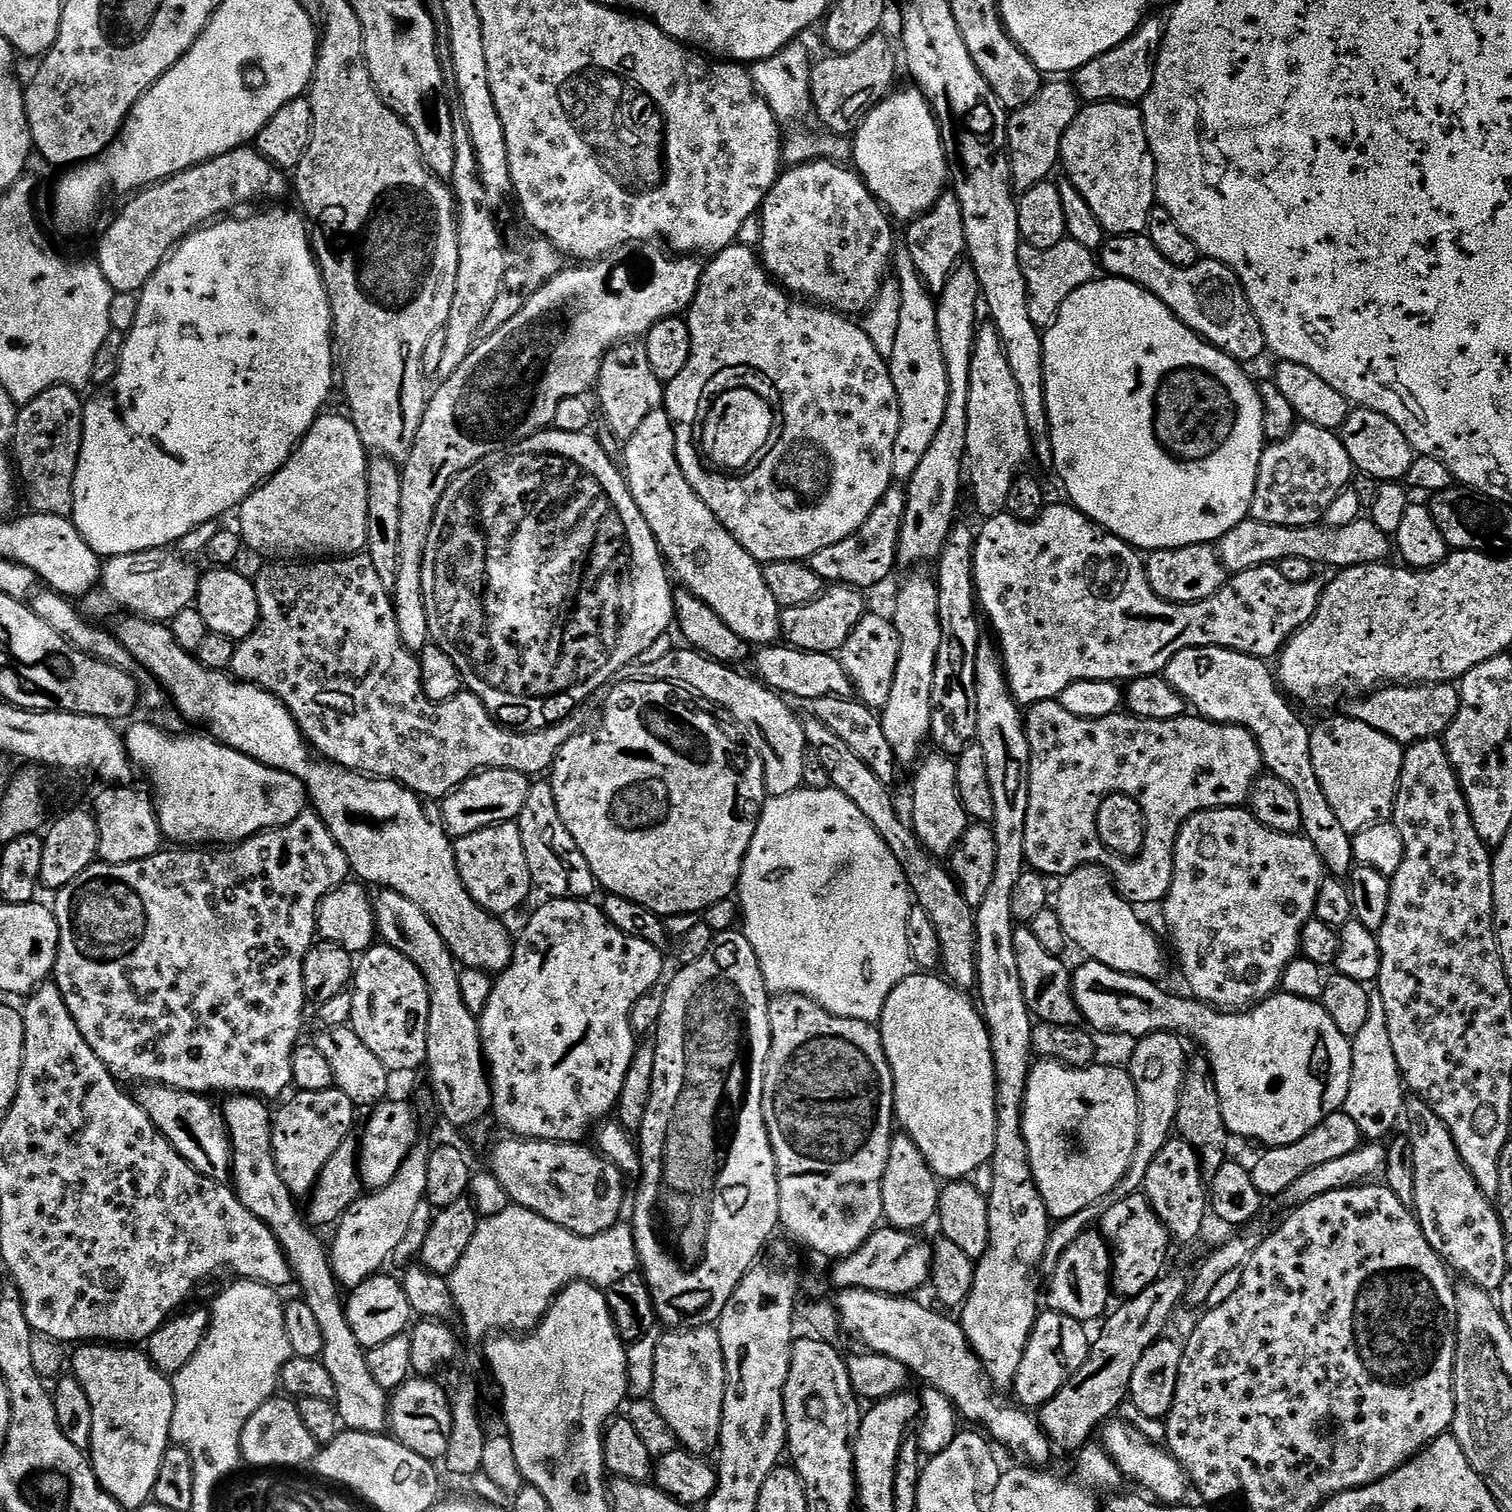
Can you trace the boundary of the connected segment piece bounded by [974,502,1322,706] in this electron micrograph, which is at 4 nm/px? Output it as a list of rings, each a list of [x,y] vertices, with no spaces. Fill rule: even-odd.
[[[1049,503],[1044,511],[1035,520],[1019,520],[1007,514],[989,516],[983,521],[980,532],[976,536],[976,599],[979,607],[988,615],[992,628],[996,631],[995,639],[998,641],[1000,657],[1004,659],[1004,673],[1008,679],[1008,689],[1017,704],[1031,706],[1040,700],[1055,700],[1074,682],[1083,680],[1110,680],[1113,682],[1131,682],[1143,676],[1159,676],[1163,673],[1165,666],[1178,654],[1187,648],[1229,648],[1235,652],[1241,652],[1247,656],[1259,656],[1261,658],[1279,657],[1288,639],[1297,632],[1314,614],[1314,610],[1320,601],[1322,591],[1321,585],[1315,579],[1295,584],[1288,582],[1280,573],[1279,567],[1264,564],[1261,568],[1247,568],[1244,572],[1235,573],[1225,584],[1223,584],[1213,596],[1202,602],[1193,604],[1171,604],[1158,594],[1150,586],[1146,578],[1144,560],[1141,553],[1132,545],[1120,540],[1113,532],[1107,532],[1100,525],[1094,523],[1088,516],[1072,507],[1071,503],[1064,504]]]

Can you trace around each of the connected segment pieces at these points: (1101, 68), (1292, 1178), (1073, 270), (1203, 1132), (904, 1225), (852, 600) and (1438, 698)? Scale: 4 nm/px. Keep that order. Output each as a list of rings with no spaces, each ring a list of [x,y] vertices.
[[[1153,18],[1145,19],[1136,29],[1136,33],[1126,42],[1114,46],[1114,50],[1106,50],[1106,54],[1095,56],[1086,66],[1074,73],[1076,95],[1088,104],[1131,104],[1143,101],[1144,95],[1154,82],[1156,55],[1160,52],[1162,24]]]
[[[1343,1110],[1332,1112],[1306,1138],[1298,1138],[1298,1142],[1290,1142],[1290,1146],[1282,1146],[1271,1150],[1264,1150],[1256,1160],[1256,1165],[1251,1165],[1250,1171],[1254,1186],[1258,1186],[1261,1196],[1265,1198],[1279,1198],[1306,1170],[1314,1170],[1314,1166],[1322,1166],[1326,1162],[1335,1162],[1345,1154],[1354,1154],[1362,1143],[1362,1137],[1354,1118]]]
[[[1067,238],[1058,242],[1058,246],[1050,246],[1050,250],[1038,250],[1021,243],[1018,258],[1028,287],[1030,322],[1034,322],[1034,326],[1041,330],[1046,330],[1056,321],[1062,302],[1066,302],[1074,290],[1091,282],[1098,272],[1098,260],[1093,249]]]
[[[1198,1056],[1193,1063],[1189,1063],[1184,1075],[1183,1090],[1179,1094],[1179,1110],[1176,1115],[1175,1131],[1177,1135],[1190,1142],[1192,1148],[1200,1153],[1200,1172],[1203,1174],[1203,1180],[1206,1184],[1212,1183],[1218,1170],[1227,1163],[1228,1156],[1228,1140],[1230,1141],[1230,1133],[1225,1126],[1225,1120],[1221,1114],[1221,1103],[1218,1102],[1217,1084],[1214,1082],[1212,1068],[1208,1064],[1207,1057]]]
[[[903,1134],[892,1137],[890,1158],[886,1162],[886,1174],[882,1178],[882,1206],[884,1220],[893,1228],[920,1230],[923,1224],[933,1223],[936,1207],[940,1205],[941,1185],[930,1170],[922,1150],[914,1146],[912,1139]]]
[[[832,586],[825,590],[816,600],[802,606],[783,609],[780,613],[780,634],[785,645],[801,648],[804,652],[839,653],[841,646],[846,642],[850,630],[865,616],[863,591],[847,586]]]
[[[1455,683],[1447,684],[1389,684],[1369,691],[1365,700],[1352,700],[1346,709],[1347,715],[1358,722],[1366,722],[1366,726],[1374,726],[1374,730],[1382,730],[1390,738],[1394,738],[1401,746],[1415,744],[1418,740],[1431,740],[1443,737],[1447,728],[1454,722],[1460,709],[1460,689]]]

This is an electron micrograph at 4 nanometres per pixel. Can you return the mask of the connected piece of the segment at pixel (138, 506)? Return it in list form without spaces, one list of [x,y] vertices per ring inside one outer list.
[[[268,208],[268,209],[266,209],[266,210],[265,210],[265,212],[260,212],[260,213],[258,213],[258,214],[257,214],[257,216],[248,216],[248,217],[246,217],[246,218],[245,218],[245,220],[228,220],[228,219],[232,219],[232,218],[224,218],[224,219],[221,219],[221,220],[220,220],[220,221],[219,221],[219,222],[212,222],[212,223],[209,223],[209,224],[208,224],[208,225],[207,225],[207,227],[202,227],[202,228],[197,228],[197,229],[196,229],[196,231],[195,231],[195,232],[193,232],[193,233],[192,233],[192,235],[190,235],[190,236],[187,236],[187,238],[185,238],[185,240],[181,240],[181,241],[180,241],[180,243],[179,243],[179,245],[178,245],[178,247],[177,247],[177,248],[176,248],[176,249],[175,249],[175,251],[173,251],[173,252],[172,252],[172,253],[171,253],[171,255],[169,255],[169,257],[168,257],[168,259],[167,259],[167,260],[165,260],[165,261],[164,261],[164,263],[163,263],[163,264],[160,264],[160,265],[159,265],[159,266],[158,266],[158,270],[157,270],[157,271],[156,271],[156,273],[154,273],[154,274],[153,274],[153,276],[152,276],[152,277],[151,277],[151,278],[150,278],[150,279],[149,279],[149,280],[148,280],[148,281],[147,281],[147,282],[146,282],[146,283],[145,283],[145,284],[144,284],[144,287],[143,287],[143,288],[141,288],[141,289],[140,289],[140,291],[139,291],[139,293],[138,293],[138,297],[139,297],[139,304],[138,304],[138,306],[137,306],[137,317],[136,317],[136,318],[135,318],[135,320],[134,320],[134,324],[133,324],[133,326],[132,326],[132,328],[131,328],[131,329],[129,329],[129,331],[128,331],[128,332],[127,332],[127,333],[126,333],[126,335],[125,335],[125,338],[124,338],[124,349],[123,349],[123,350],[122,350],[122,362],[121,362],[121,363],[120,363],[120,372],[119,372],[119,373],[118,373],[118,374],[114,374],[114,378],[113,378],[113,379],[112,379],[112,381],[111,381],[111,382],[110,382],[110,383],[108,383],[108,384],[105,384],[105,385],[103,385],[103,387],[101,387],[101,388],[100,388],[100,389],[99,389],[99,391],[97,391],[97,392],[100,392],[100,393],[98,393],[98,394],[97,394],[97,396],[96,396],[96,397],[94,397],[94,398],[93,398],[93,400],[92,400],[92,401],[91,401],[91,400],[90,400],[90,399],[89,399],[89,400],[88,400],[88,401],[87,401],[87,403],[85,403],[85,405],[84,405],[84,437],[83,437],[83,438],[82,438],[82,450],[81,450],[81,451],[80,451],[80,457],[79,457],[79,458],[78,458],[78,466],[77,466],[77,467],[76,467],[76,473],[75,473],[75,474],[74,474],[74,506],[73,506],[73,507],[72,507],[72,515],[71,515],[71,517],[70,517],[70,519],[71,519],[71,522],[72,522],[72,524],[73,524],[73,526],[75,526],[75,527],[76,527],[76,529],[77,529],[77,530],[78,530],[78,534],[82,534],[82,538],[83,538],[83,539],[84,539],[84,540],[85,540],[85,542],[86,542],[86,543],[87,543],[87,544],[89,544],[89,546],[90,546],[90,547],[91,547],[91,548],[93,548],[93,549],[94,549],[94,551],[95,551],[95,552],[96,552],[96,555],[97,555],[97,556],[99,556],[99,557],[101,557],[101,558],[107,558],[107,557],[110,557],[110,556],[121,556],[121,555],[122,555],[122,554],[134,554],[134,553],[135,553],[135,552],[145,552],[145,551],[146,551],[146,550],[150,550],[150,549],[151,549],[151,548],[168,548],[168,547],[169,547],[169,546],[176,546],[176,545],[177,545],[177,544],[178,544],[178,543],[179,543],[179,541],[180,541],[180,540],[181,540],[181,539],[182,539],[182,538],[185,538],[185,537],[186,537],[186,534],[190,534],[190,533],[191,533],[191,532],[194,532],[194,531],[195,531],[195,530],[196,530],[196,528],[198,528],[198,527],[200,527],[200,526],[202,526],[202,524],[203,524],[203,523],[206,523],[206,522],[210,522],[210,521],[211,521],[211,520],[220,520],[220,519],[221,519],[221,518],[224,518],[224,515],[226,515],[226,514],[227,514],[227,512],[228,512],[228,511],[230,511],[230,510],[231,510],[231,508],[232,508],[232,511],[233,511],[233,510],[236,510],[236,509],[239,509],[239,507],[240,507],[240,505],[241,505],[241,504],[243,504],[243,502],[244,502],[244,500],[245,500],[245,499],[246,499],[246,497],[248,497],[248,496],[249,496],[249,495],[250,495],[250,494],[251,494],[251,493],[252,493],[252,492],[253,492],[253,490],[255,490],[255,488],[258,488],[258,487],[260,487],[260,485],[261,485],[261,484],[263,484],[263,483],[264,483],[264,481],[265,481],[265,480],[268,480],[268,479],[270,479],[270,477],[272,477],[272,476],[273,476],[273,474],[275,474],[275,473],[276,473],[276,472],[277,472],[277,470],[279,470],[279,468],[282,468],[282,467],[283,467],[283,466],[284,466],[284,464],[285,464],[285,462],[287,462],[287,460],[288,460],[288,459],[289,459],[289,458],[291,458],[291,456],[292,456],[292,452],[293,452],[293,450],[295,450],[295,448],[296,448],[296,447],[298,447],[298,446],[299,446],[299,444],[300,444],[300,440],[301,440],[301,439],[302,439],[302,437],[304,437],[304,435],[305,435],[305,434],[306,434],[306,433],[308,433],[308,431],[309,431],[309,430],[310,430],[310,426],[314,426],[314,422],[315,422],[315,421],[316,421],[316,419],[318,419],[318,418],[319,418],[319,416],[320,416],[320,415],[321,415],[321,414],[322,414],[322,413],[323,413],[323,412],[324,412],[324,411],[325,411],[325,408],[324,408],[324,403],[326,403],[326,402],[327,402],[327,404],[328,404],[328,403],[329,403],[329,400],[330,400],[330,397],[331,397],[331,396],[332,396],[332,395],[333,395],[333,389],[334,389],[334,380],[324,380],[324,376],[334,376],[334,329],[333,329],[333,326],[332,326],[332,307],[331,307],[331,306],[330,306],[330,302],[329,302],[329,301],[328,301],[328,292],[327,292],[327,291],[326,291],[326,289],[325,289],[325,288],[324,288],[324,278],[323,278],[323,276],[321,276],[321,274],[320,274],[320,266],[319,266],[319,264],[317,264],[317,262],[316,262],[316,254],[315,254],[315,252],[313,252],[313,251],[312,251],[312,241],[311,241],[311,239],[310,239],[310,224],[309,224],[309,221],[308,221],[308,220],[307,220],[307,219],[305,219],[305,217],[304,217],[304,216],[303,216],[303,215],[301,215],[301,213],[300,213],[300,212],[299,212],[299,211],[296,211],[296,212],[287,212],[287,210],[286,210],[286,209],[284,209],[284,208]]]

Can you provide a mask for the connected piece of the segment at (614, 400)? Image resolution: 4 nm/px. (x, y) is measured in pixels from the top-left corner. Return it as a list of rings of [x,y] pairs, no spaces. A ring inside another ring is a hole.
[[[625,342],[616,345],[604,355],[594,396],[598,401],[599,415],[601,412],[608,423],[605,424],[607,431],[617,440],[627,442],[634,430],[638,430],[638,426],[642,426],[642,422],[646,422],[646,418],[650,418],[652,412],[661,411],[664,390],[665,385],[654,374],[654,370],[650,370],[650,358],[646,358],[643,343]]]

